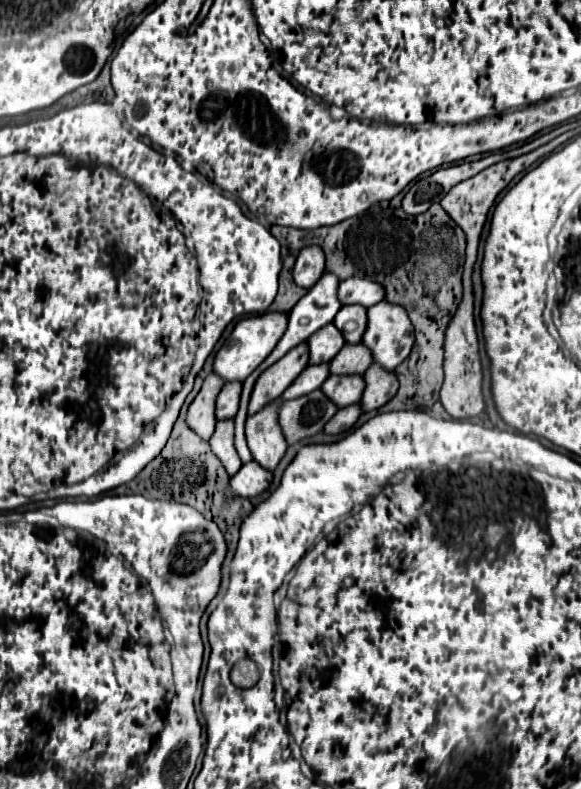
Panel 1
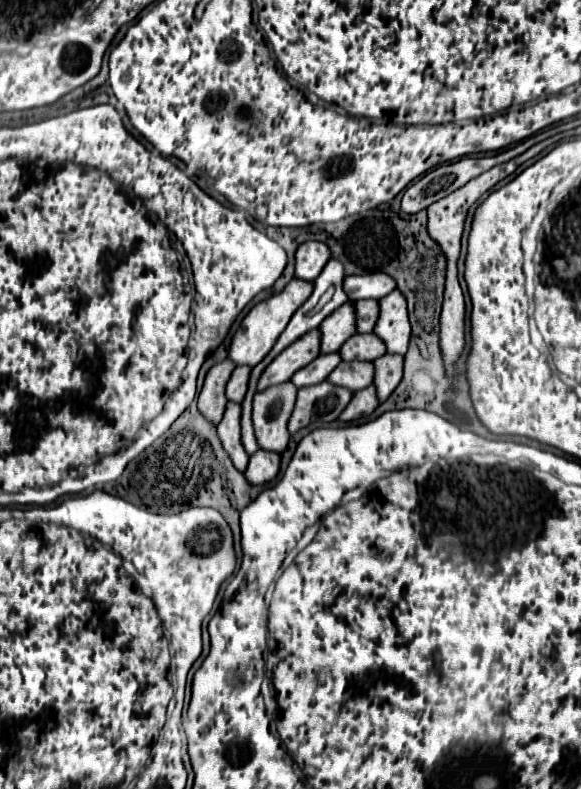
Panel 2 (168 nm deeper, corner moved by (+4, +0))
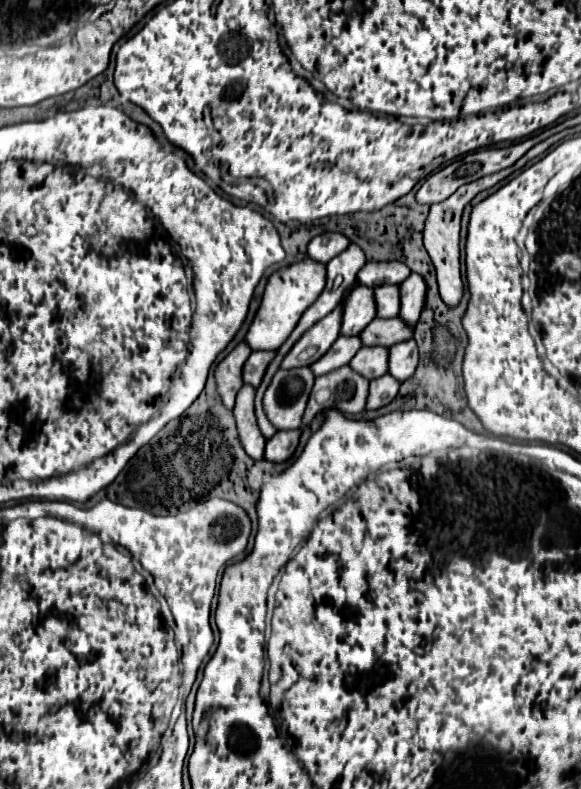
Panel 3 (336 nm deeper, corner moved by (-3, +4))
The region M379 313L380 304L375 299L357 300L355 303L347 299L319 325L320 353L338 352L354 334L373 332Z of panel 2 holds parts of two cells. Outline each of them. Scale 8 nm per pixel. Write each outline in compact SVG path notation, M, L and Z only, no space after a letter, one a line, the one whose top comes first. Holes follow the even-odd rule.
M347 299L341 307L323 320L318 330L321 331L320 353L338 352L341 346L357 333L354 302Z
M375 299L357 300L354 303L357 333L371 333L379 318L380 304Z

